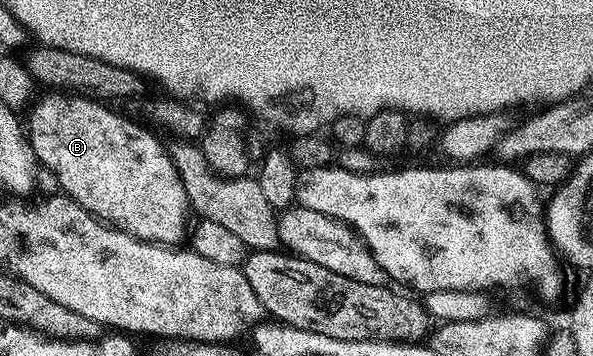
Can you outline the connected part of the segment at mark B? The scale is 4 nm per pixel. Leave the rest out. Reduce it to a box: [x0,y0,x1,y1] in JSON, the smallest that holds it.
[28,92,192,247]

